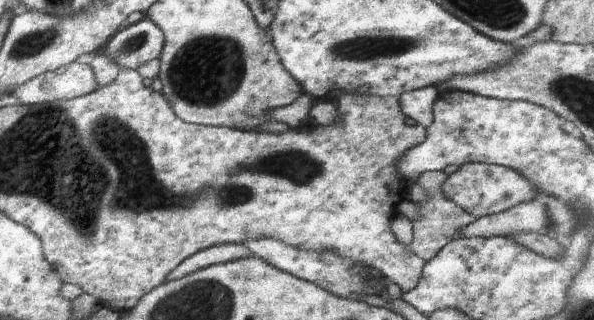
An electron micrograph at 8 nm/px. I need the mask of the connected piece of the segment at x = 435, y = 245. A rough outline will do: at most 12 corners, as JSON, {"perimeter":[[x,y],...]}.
{"perimeter":[[429,170],[415,182],[411,251],[428,262],[461,238],[475,218],[442,194],[448,175]]}

